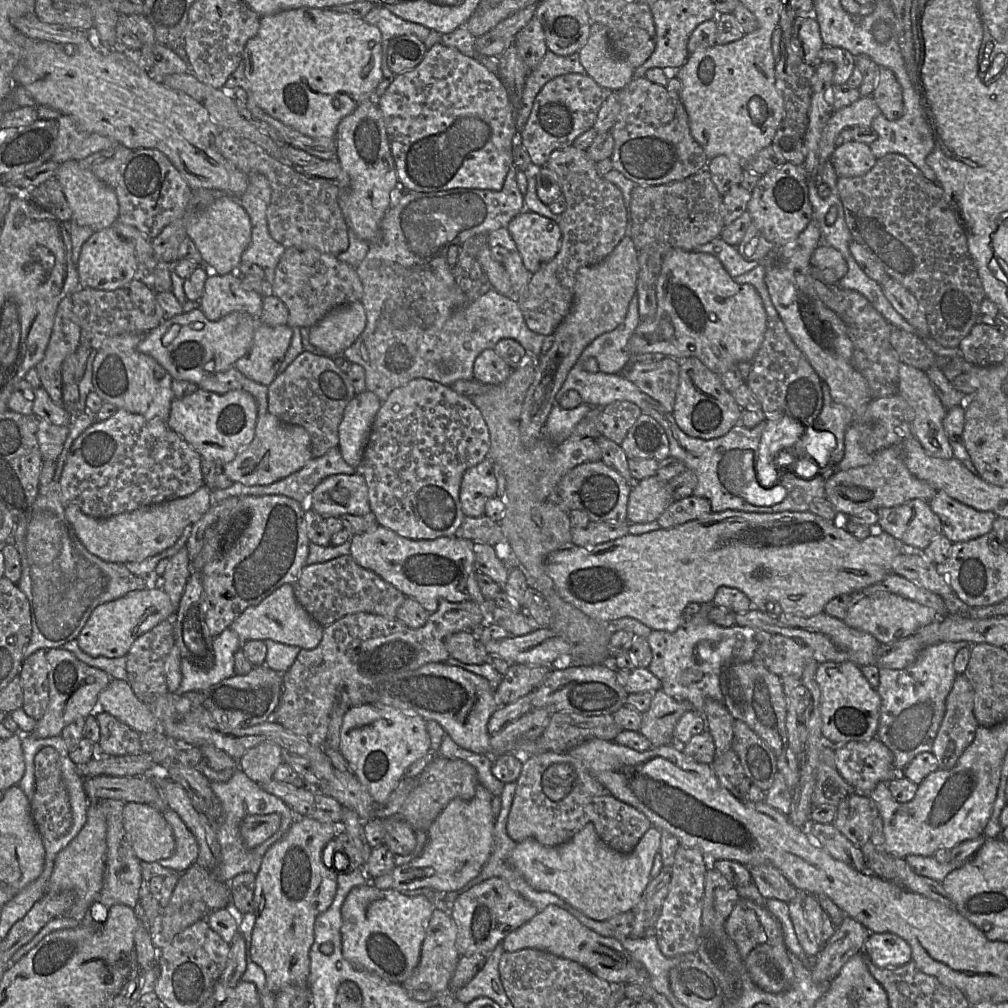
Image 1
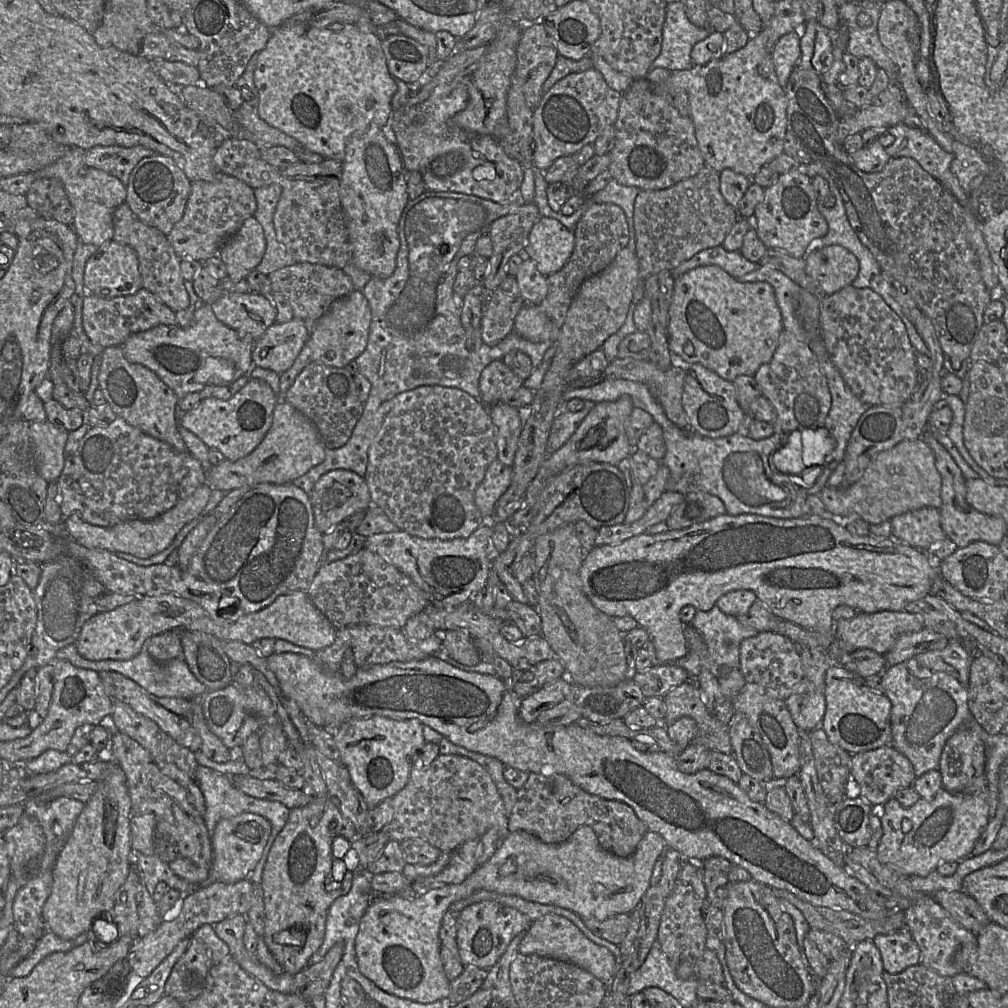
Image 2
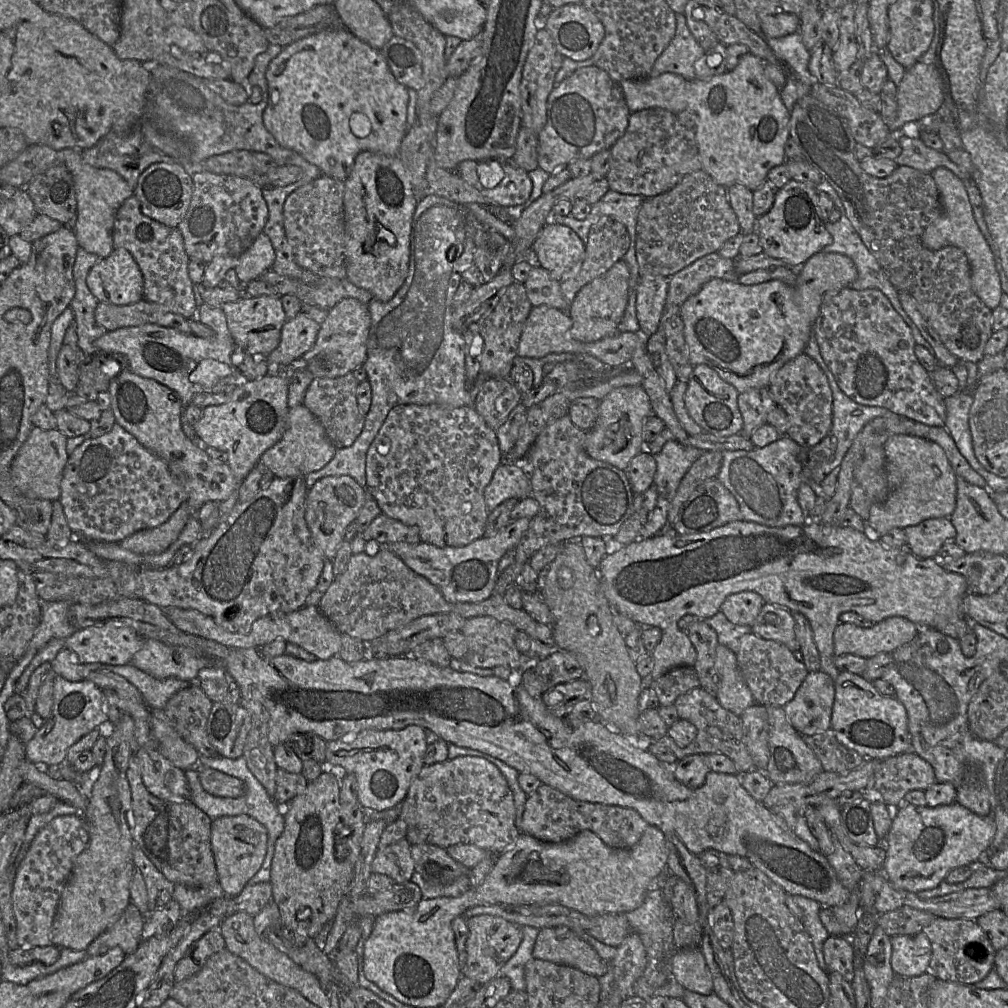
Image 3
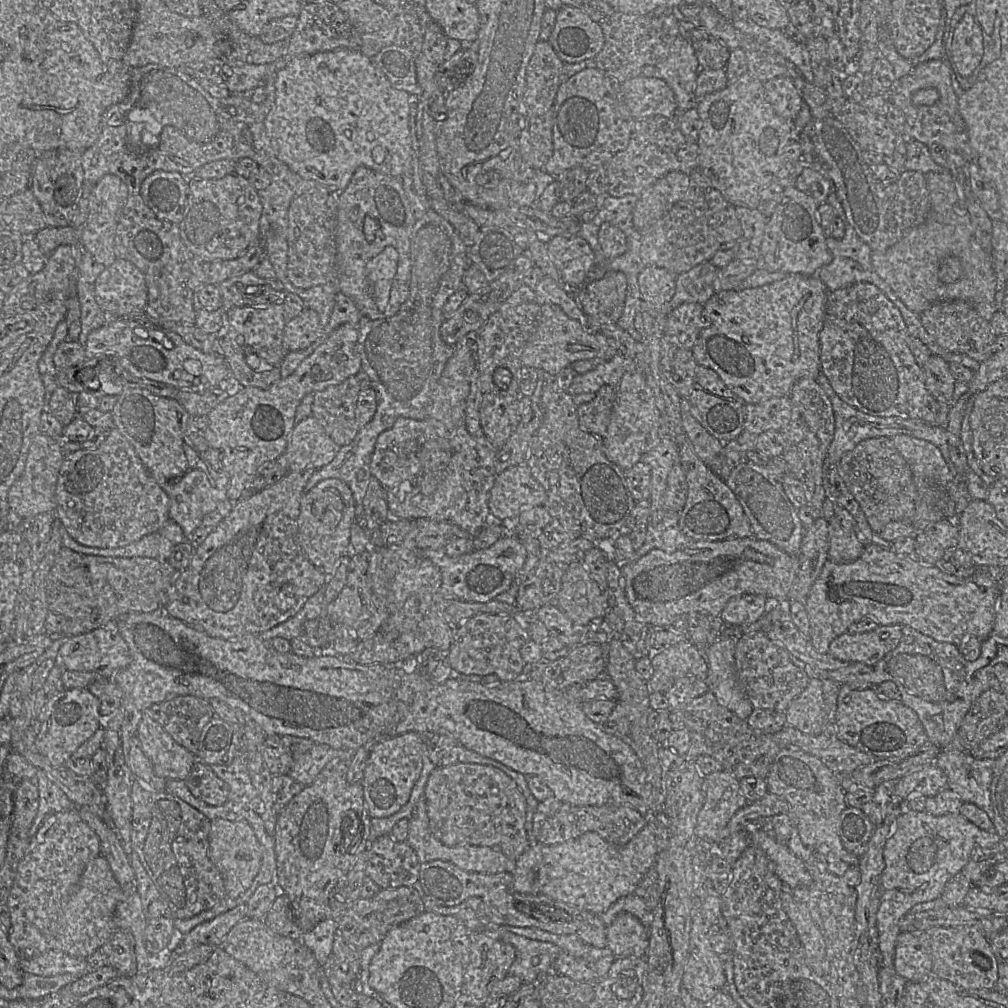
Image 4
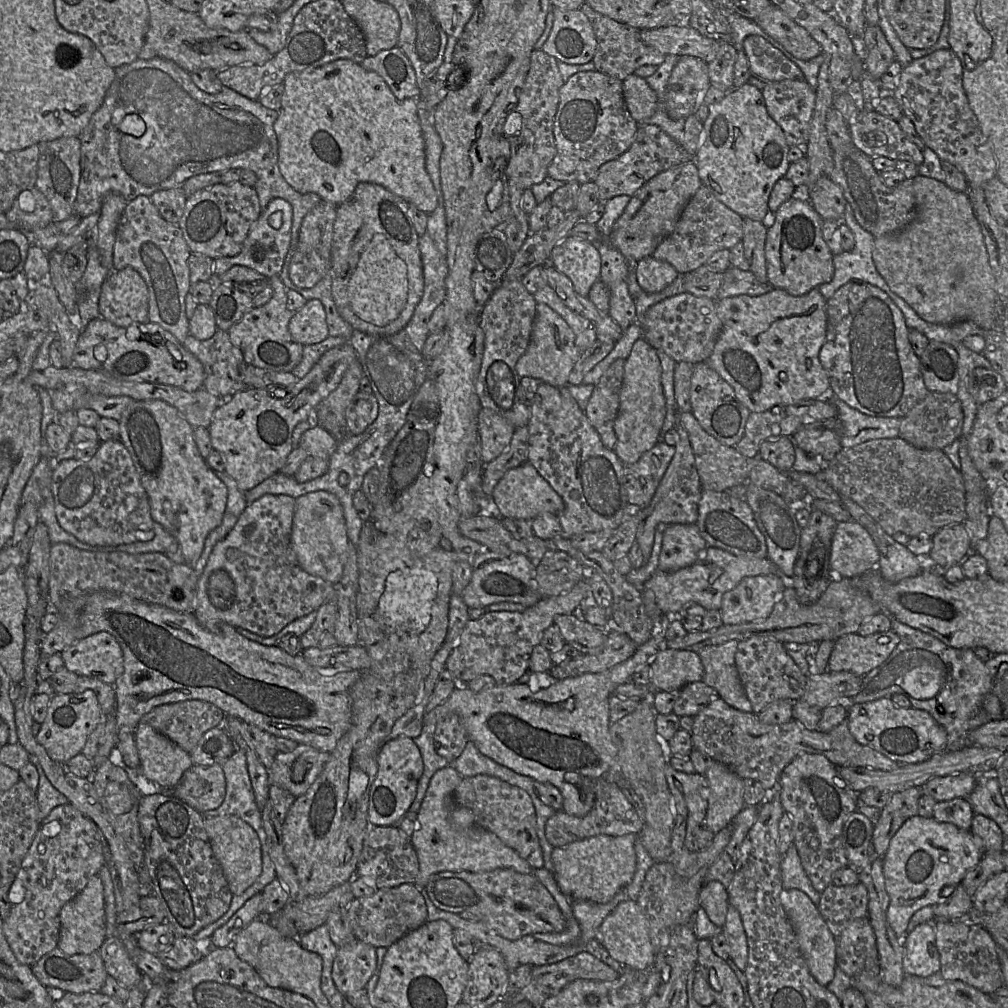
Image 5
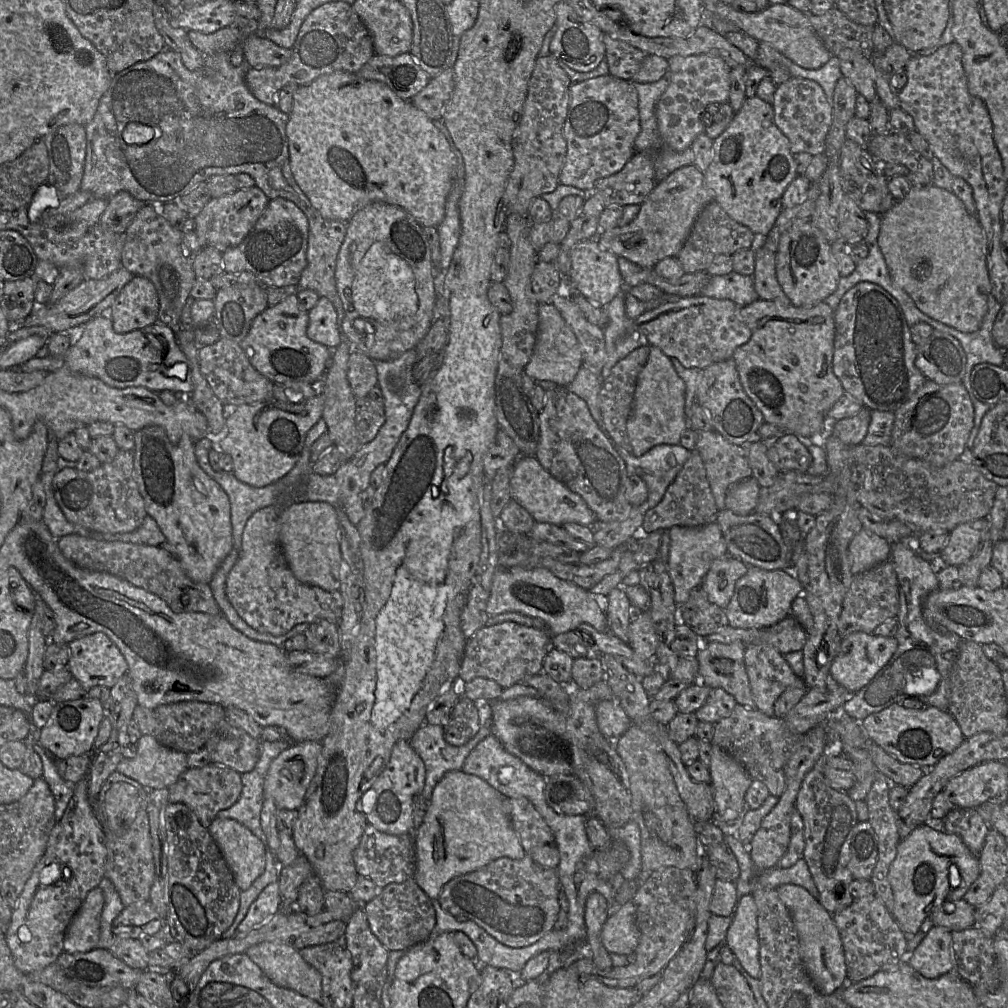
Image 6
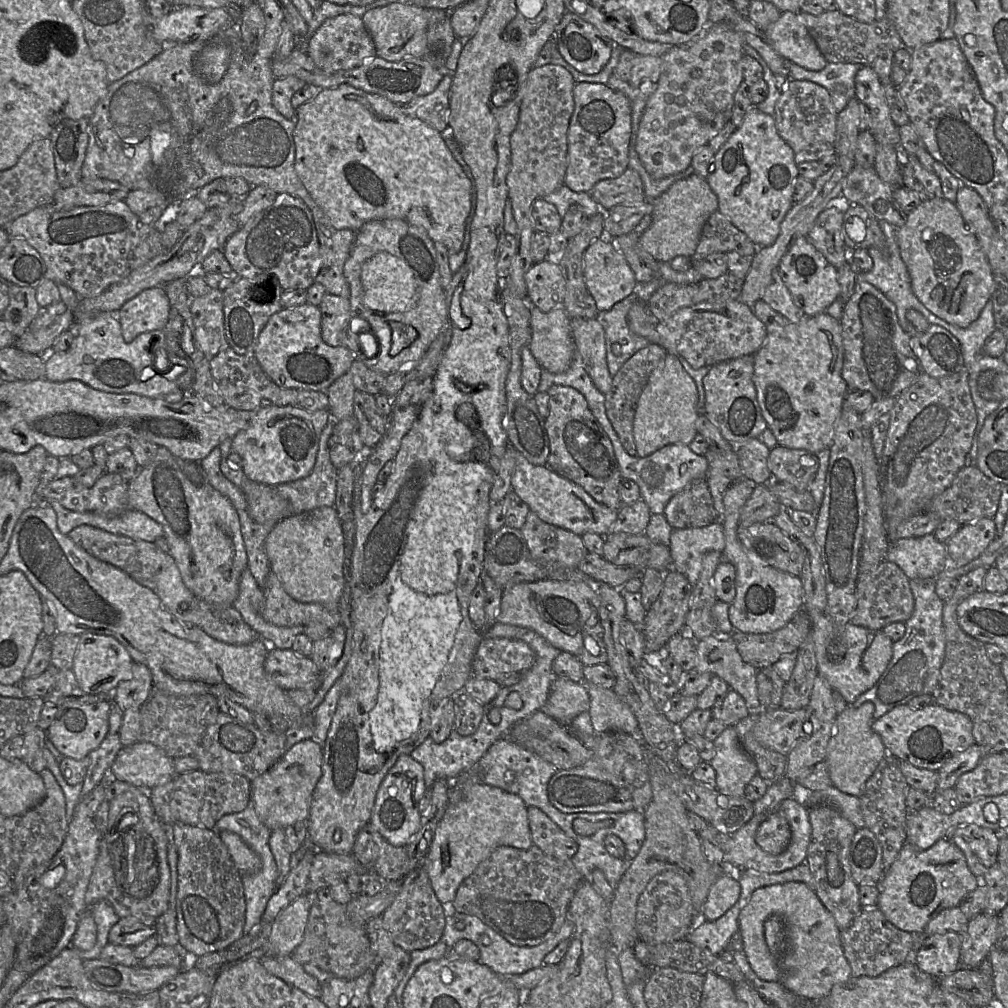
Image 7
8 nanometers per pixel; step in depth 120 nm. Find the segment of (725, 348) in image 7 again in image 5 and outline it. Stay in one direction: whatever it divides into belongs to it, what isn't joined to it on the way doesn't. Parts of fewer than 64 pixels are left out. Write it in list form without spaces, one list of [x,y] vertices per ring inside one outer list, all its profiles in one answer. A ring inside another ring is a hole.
[[[684,292],[650,307],[642,316],[642,324],[640,326],[643,329],[643,338],[653,348],[663,350],[676,362],[683,361],[695,365],[699,362],[706,362],[712,354],[722,324],[716,313],[715,300]]]

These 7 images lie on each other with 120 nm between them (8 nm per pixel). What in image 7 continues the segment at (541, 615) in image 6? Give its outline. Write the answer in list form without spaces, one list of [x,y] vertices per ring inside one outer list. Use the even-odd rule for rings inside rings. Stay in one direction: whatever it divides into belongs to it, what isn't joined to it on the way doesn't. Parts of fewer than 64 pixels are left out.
[[[543,579],[514,584],[502,590],[497,621],[531,629],[553,647],[578,656],[585,636],[603,633],[600,599],[592,582]]]

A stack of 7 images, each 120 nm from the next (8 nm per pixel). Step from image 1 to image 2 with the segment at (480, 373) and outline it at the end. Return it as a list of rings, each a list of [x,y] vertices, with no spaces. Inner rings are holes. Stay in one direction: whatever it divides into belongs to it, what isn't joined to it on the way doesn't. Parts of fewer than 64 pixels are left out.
[[[495,360],[480,375],[479,400],[488,407],[504,403],[523,386],[523,382],[502,360]]]

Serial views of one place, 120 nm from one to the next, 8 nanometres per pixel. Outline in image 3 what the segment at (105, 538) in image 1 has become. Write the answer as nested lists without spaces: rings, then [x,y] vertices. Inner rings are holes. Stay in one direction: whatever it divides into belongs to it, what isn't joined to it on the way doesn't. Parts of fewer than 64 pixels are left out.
[[[186,502],[160,526],[140,530],[119,542],[119,545],[137,554],[155,554],[165,551],[180,535],[192,517]]]

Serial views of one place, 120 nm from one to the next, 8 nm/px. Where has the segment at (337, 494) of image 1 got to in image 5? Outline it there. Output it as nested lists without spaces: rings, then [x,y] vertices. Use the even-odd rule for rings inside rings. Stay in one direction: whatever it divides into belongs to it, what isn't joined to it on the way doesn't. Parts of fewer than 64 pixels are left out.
[[[315,491],[295,499],[291,543],[298,564],[304,571],[333,585],[340,581],[348,537],[343,509],[334,494],[327,491]]]

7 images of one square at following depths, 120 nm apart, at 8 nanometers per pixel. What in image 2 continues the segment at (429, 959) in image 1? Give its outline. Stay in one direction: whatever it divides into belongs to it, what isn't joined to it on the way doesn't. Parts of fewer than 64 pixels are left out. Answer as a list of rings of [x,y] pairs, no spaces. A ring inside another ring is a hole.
[[[448,910],[441,921],[439,931],[440,958],[446,977],[450,982],[457,978],[463,971],[457,945],[457,914]]]

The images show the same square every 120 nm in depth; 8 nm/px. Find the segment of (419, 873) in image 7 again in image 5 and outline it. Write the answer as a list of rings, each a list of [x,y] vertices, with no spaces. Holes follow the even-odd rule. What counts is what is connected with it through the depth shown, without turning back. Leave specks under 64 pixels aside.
[[[411,883],[377,889],[371,896],[354,898],[345,909],[355,938],[374,947],[387,948],[428,921],[425,900]]]

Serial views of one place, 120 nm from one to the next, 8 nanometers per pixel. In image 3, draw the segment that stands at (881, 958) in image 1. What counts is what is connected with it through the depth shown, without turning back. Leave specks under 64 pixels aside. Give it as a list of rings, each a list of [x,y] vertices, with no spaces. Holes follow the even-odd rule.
[[[923,932],[891,937],[891,968],[895,975],[912,978],[928,972],[932,950]]]

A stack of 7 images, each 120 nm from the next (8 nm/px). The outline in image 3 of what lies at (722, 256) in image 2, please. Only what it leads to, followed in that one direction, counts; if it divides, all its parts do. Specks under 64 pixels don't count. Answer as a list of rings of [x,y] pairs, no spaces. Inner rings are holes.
[[[718,252],[707,254],[669,278],[667,305],[681,306],[690,296],[695,295],[712,279],[724,279],[737,282],[739,275],[734,268],[734,259],[724,258]]]

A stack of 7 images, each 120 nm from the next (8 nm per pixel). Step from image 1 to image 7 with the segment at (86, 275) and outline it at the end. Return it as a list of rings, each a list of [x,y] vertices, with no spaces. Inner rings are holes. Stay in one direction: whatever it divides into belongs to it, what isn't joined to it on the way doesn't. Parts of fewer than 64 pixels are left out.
[[[164,286],[146,289],[127,301],[116,315],[124,341],[130,343],[142,333],[164,330],[170,310]]]

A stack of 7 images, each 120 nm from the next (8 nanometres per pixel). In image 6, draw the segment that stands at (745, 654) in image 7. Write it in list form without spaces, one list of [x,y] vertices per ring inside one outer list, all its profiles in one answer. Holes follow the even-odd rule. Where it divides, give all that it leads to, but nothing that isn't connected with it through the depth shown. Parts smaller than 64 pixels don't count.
[[[792,615],[779,623],[761,628],[758,637],[751,643],[767,644],[782,655],[801,651],[806,643],[807,632]]]

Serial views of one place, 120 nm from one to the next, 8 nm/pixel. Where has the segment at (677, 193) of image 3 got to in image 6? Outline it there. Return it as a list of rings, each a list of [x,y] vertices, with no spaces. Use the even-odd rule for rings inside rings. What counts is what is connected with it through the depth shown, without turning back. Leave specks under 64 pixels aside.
[[[712,200],[699,213],[676,258],[684,272],[691,274],[697,271],[707,271],[707,267],[717,255],[732,256],[741,249],[754,249],[757,244],[757,237],[748,227],[733,220],[716,201]]]

